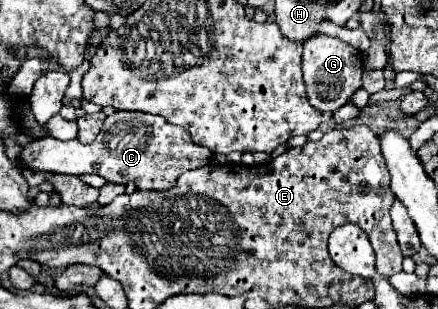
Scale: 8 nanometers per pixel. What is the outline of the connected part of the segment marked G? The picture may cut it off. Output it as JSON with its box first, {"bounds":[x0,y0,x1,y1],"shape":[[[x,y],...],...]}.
{"bounds":[302,34,362,112],"shape":[[[314,34],[304,42],[302,72],[310,104],[320,112],[336,112],[362,86],[362,52],[340,38]]]}

